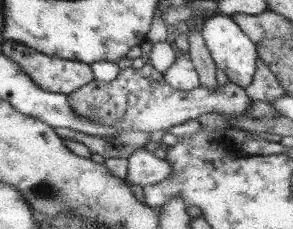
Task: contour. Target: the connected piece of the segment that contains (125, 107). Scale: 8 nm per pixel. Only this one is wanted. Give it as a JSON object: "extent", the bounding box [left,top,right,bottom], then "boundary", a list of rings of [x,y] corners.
{"extent":[66,65,252,133],"boundary":[[[151,65],[139,69],[127,67],[118,71],[113,81],[91,80],[82,88],[66,95],[67,103],[78,117],[84,117],[92,123],[105,127],[114,127],[116,131],[142,131],[151,133],[159,129],[169,129],[173,125],[196,119],[202,114],[219,113],[225,115],[244,115],[252,104],[245,89],[228,82],[217,89],[196,87],[189,91],[175,89],[167,85],[159,70]]]}

